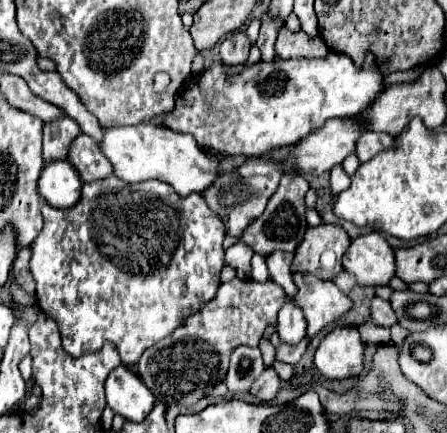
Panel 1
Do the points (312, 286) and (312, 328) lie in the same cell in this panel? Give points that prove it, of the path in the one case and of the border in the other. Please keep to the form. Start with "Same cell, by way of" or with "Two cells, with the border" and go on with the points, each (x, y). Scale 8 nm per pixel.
Same cell, by way of (319, 309)

